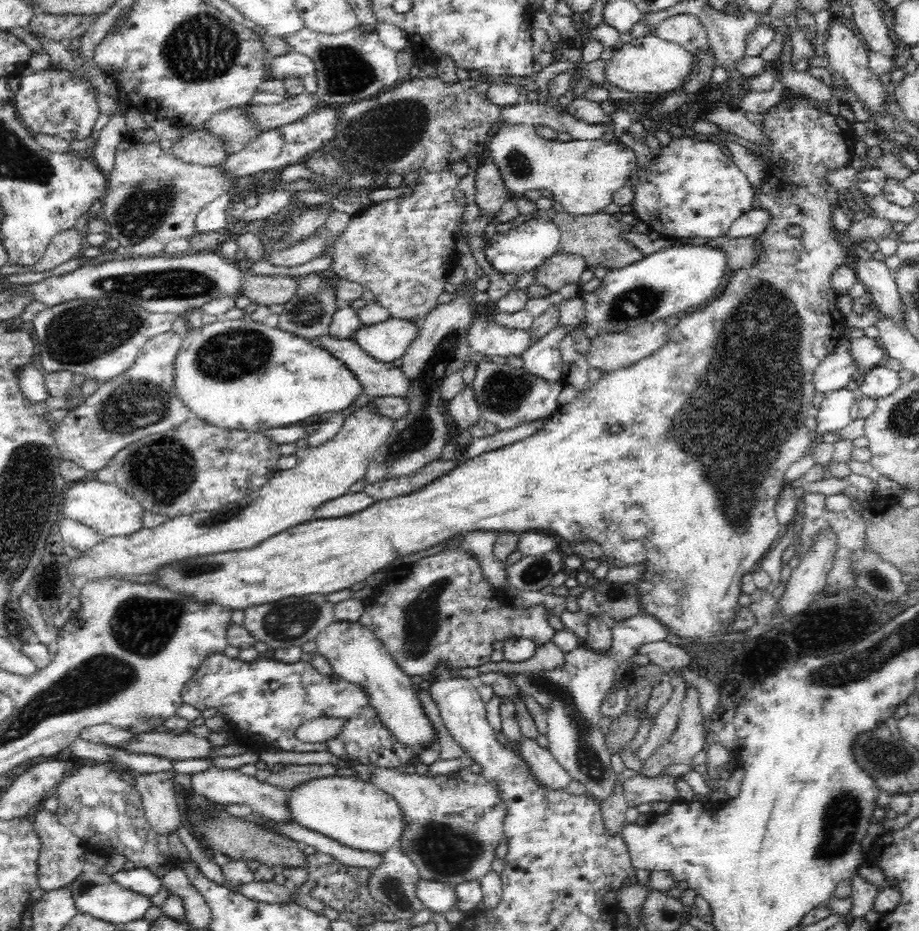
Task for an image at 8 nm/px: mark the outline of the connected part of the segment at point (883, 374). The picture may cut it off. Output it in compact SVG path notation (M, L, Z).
M884 363L868 369L861 385L864 396L878 400L894 394L900 386L898 371L885 367Z

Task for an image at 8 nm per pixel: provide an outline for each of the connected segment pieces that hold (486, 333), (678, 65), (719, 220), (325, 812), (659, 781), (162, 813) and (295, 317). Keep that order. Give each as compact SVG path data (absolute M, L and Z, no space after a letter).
M472 317L467 332L468 342L474 352L491 356L521 356L533 343L530 333L524 329L508 329L496 325L492 319Z
M656 34L634 39L613 51L613 57L605 61L605 78L611 86L628 92L648 93L660 97L676 90L690 74L694 54L680 45L662 40Z
M674 135L672 142L662 148L660 158L650 164L644 172L629 173L632 182L636 182L636 197L632 200L634 214L646 222L648 227L654 228L662 234L662 238L716 238L724 236L730 230L732 222L740 218L752 208L753 186L751 186L744 172L734 164L733 158L728 158L720 152L716 141L700 142L698 138Z
M332 775L312 779L292 787L287 795L292 818L298 824L359 851L383 854L397 844L407 827L399 801L358 777Z
M662 773L646 781L639 779L628 780L623 786L623 794L625 794L627 805L637 807L639 804L658 800L668 803L680 800L678 791L674 786L674 782L678 778L682 778L682 776L668 777Z
M170 770L168 772L144 773L136 774L135 789L141 794L144 805L144 818L148 819L148 827L152 827L152 831L160 833L160 835L171 834L179 829L180 822L182 822L182 814L178 809L178 802L176 802L176 792L174 792L174 776L176 772Z
M324 272L296 276L296 292L284 303L284 310L278 316L277 327L284 332L300 335L309 341L316 336L328 335L332 317L338 308L334 280L336 276L330 273L325 276Z

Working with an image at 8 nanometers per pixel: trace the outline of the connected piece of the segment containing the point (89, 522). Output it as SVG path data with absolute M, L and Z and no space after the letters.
M80 480L73 482L65 492L62 504L62 516L82 523L105 537L126 536L142 528L142 505L118 488L115 484L106 484L98 480Z

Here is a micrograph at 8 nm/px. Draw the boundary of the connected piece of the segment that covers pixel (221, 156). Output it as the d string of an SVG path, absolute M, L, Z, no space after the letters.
M202 128L195 130L181 141L166 149L173 158L182 160L189 166L217 166L222 165L228 153L224 151L224 143L220 143L214 135L204 133Z

